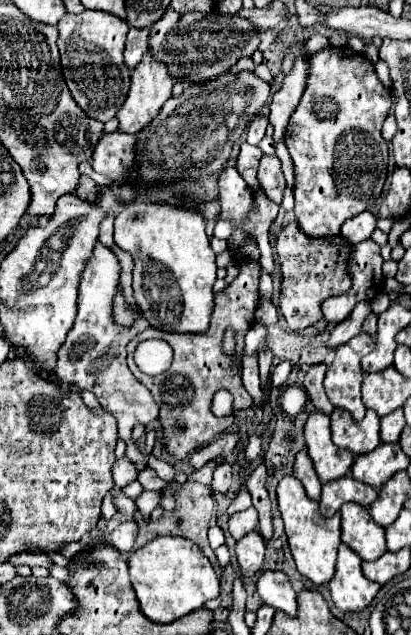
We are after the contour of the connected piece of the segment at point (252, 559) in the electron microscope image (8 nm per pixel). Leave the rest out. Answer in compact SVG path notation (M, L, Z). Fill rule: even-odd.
M257 530L247 532L239 542L237 542L237 560L243 570L243 574L253 576L257 570L261 570L263 564L263 554L265 554L265 540Z

